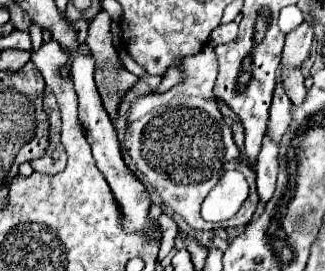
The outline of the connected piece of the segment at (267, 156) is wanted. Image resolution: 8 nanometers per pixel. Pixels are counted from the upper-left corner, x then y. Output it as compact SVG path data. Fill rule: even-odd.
M266 137L258 155L258 163L256 163L256 183L258 183L258 195L260 195L260 203L264 205L270 195L274 193L274 183L276 183L276 173L278 173L278 145Z

